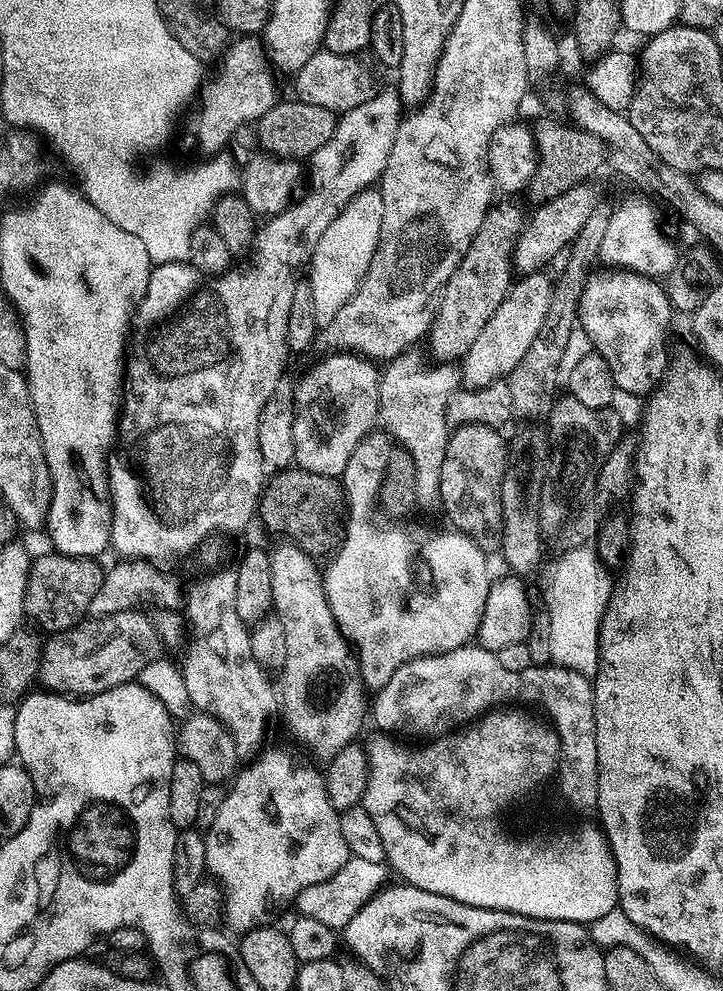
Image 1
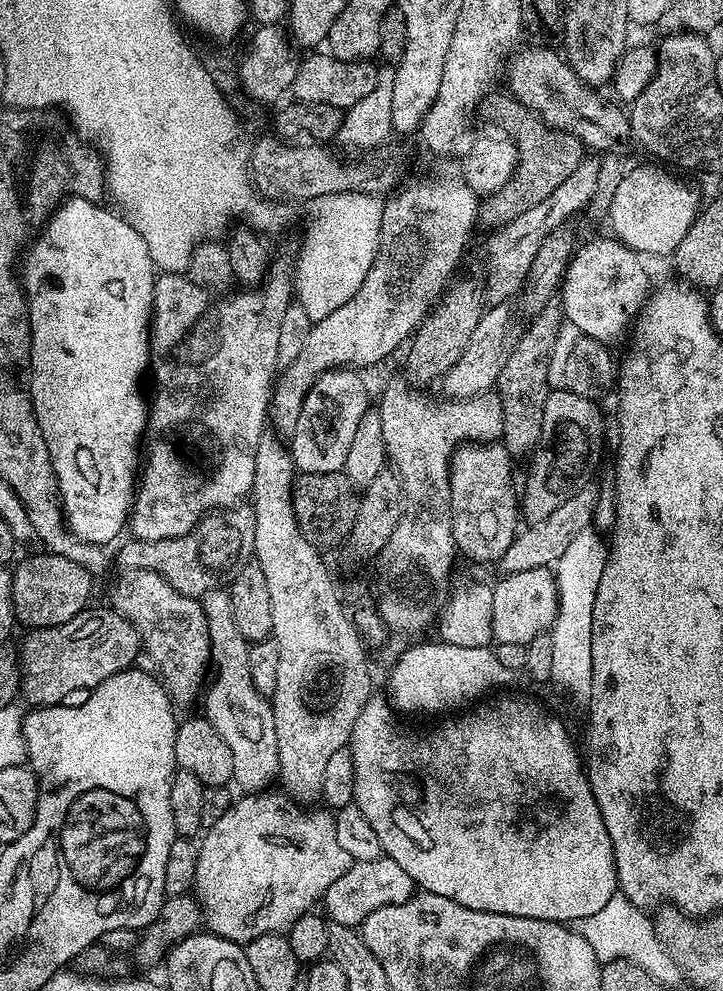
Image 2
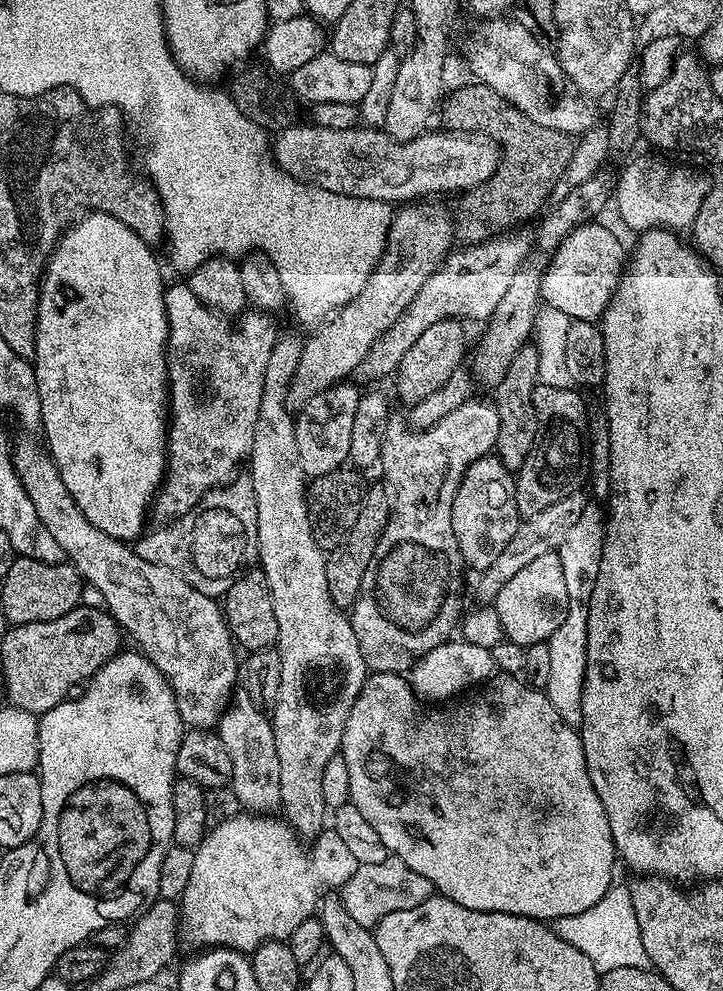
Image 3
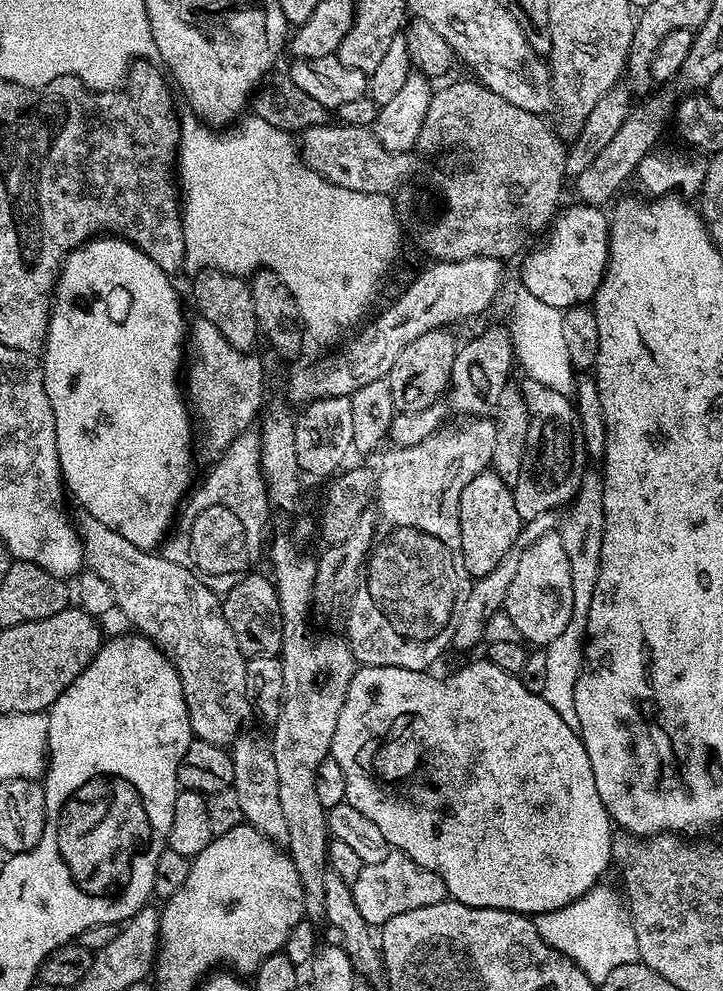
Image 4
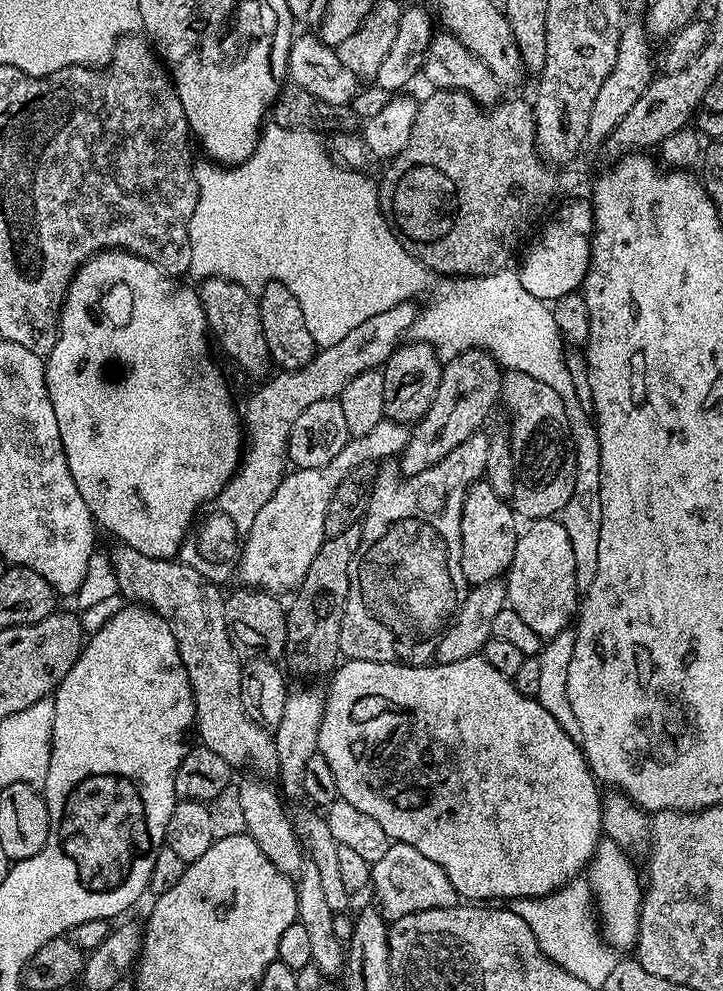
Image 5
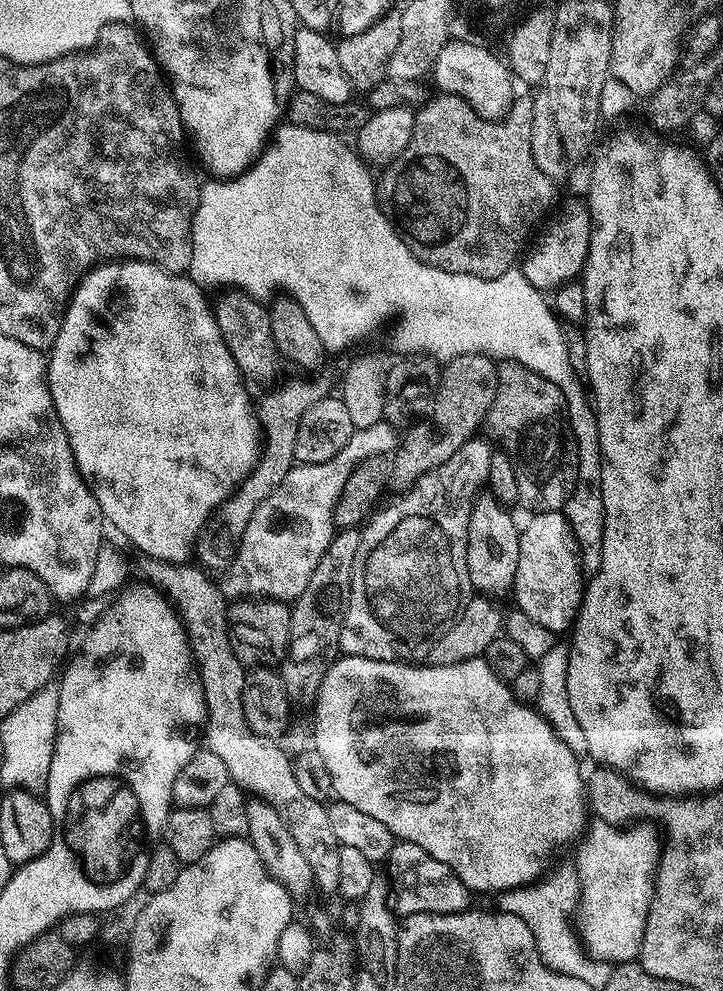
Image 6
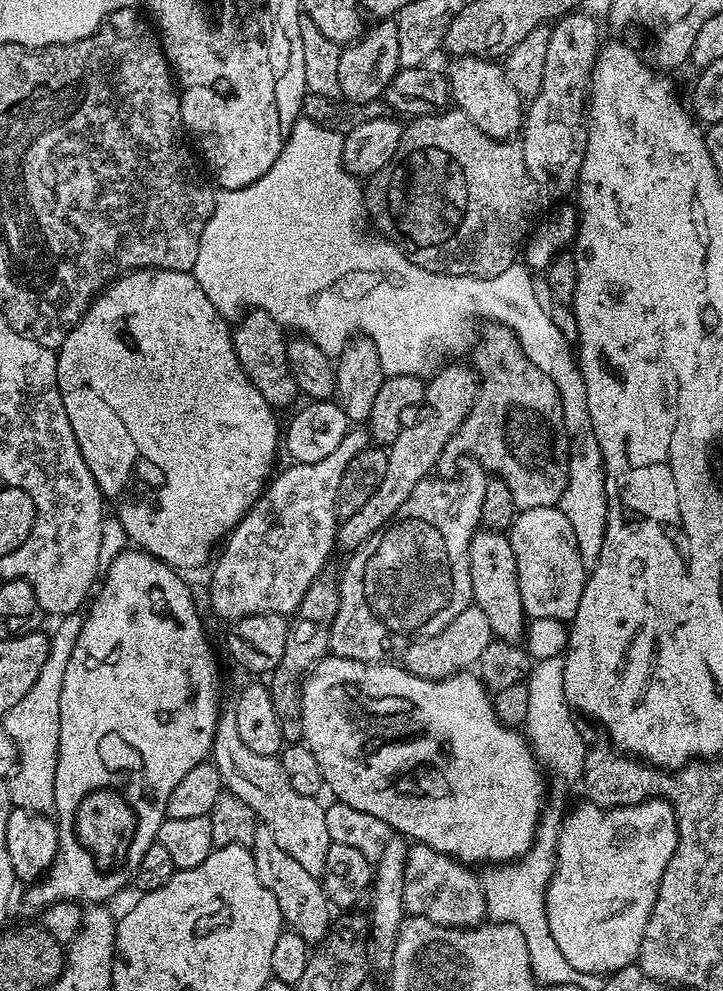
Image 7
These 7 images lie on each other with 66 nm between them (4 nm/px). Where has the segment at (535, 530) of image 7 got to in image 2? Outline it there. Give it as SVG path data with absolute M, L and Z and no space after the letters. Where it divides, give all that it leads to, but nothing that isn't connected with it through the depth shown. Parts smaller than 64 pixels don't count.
M535 568L510 572L499 577L501 580L492 588L492 639L496 644L518 642L528 644L534 638L545 635L556 620L558 610L558 590L555 575L548 568Z

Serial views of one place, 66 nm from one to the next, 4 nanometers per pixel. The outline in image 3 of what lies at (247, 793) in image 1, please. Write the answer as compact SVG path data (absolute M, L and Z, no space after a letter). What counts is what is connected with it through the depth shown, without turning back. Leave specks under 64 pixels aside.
M241 814L213 823L203 840L194 849L194 871L190 883L180 895L180 936L196 950L210 948L234 948L238 952L251 953L259 944L268 940L287 941L306 914L317 911L328 888L345 884L350 880L354 861L342 846L342 838L334 834L321 834L311 841L308 856L301 837L283 819L272 814Z

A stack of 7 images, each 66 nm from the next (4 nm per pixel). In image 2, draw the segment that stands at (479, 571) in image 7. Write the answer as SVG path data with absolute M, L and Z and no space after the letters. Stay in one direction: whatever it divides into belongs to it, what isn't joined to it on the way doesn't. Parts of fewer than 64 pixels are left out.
M500 442L460 445L450 465L450 510L457 553L476 564L495 565L510 550L521 523L518 492L512 489L514 457Z

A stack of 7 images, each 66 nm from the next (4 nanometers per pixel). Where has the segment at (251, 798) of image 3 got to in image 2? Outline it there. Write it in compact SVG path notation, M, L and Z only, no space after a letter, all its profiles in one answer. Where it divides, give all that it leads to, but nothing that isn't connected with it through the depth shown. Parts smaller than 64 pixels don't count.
M208 592L202 597L202 603L209 627L211 652L210 679L202 692L202 715L210 722L210 726L214 726L214 730L218 730L226 746L230 746L230 754L234 754L233 781L237 785L240 783L248 794L271 789L280 775L278 730L274 730L271 699L254 686L248 657L250 644L238 634L234 606L228 592Z

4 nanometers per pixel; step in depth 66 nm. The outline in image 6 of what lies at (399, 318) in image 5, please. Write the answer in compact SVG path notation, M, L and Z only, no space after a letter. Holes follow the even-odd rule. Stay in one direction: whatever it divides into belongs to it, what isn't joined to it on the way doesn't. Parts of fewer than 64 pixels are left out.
M292 380L289 384L268 390L264 397L258 400L258 415L262 429L262 451L260 460L256 463L252 475L236 489L227 503L220 506L218 514L205 524L196 539L194 549L195 559L199 567L212 574L223 574L232 560L236 557L236 545L240 543L242 534L246 530L246 522L270 498L270 494L280 485L282 478L290 474L296 464L294 454L294 438L298 434L298 422L302 422L302 414L318 398L318 391L312 384L303 384L300 380ZM274 391L274 392L272 392ZM200 559L200 560L199 560Z

